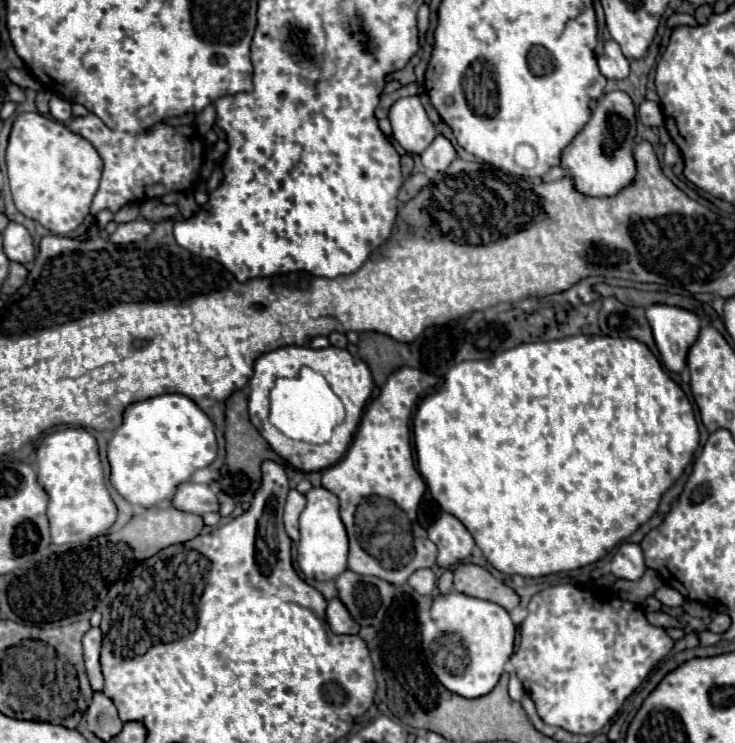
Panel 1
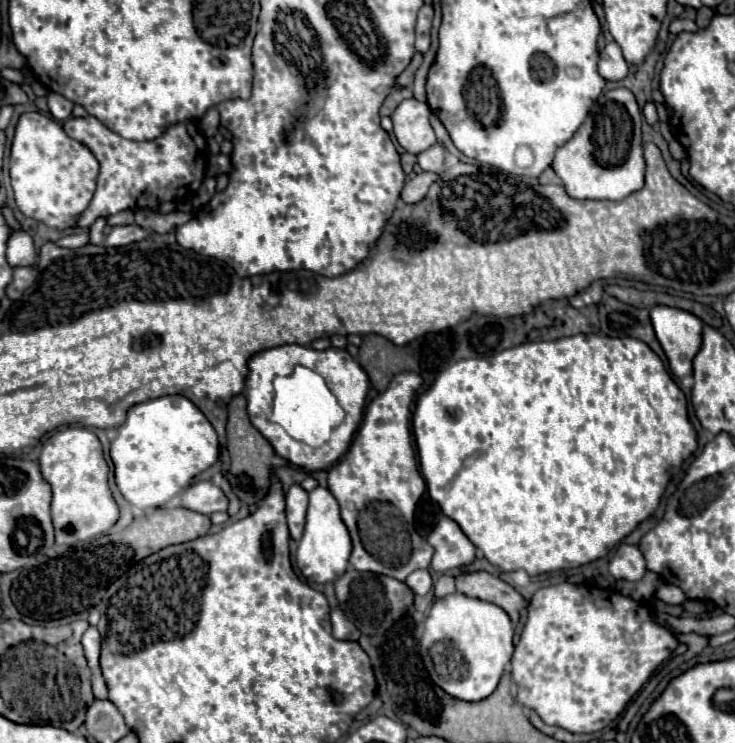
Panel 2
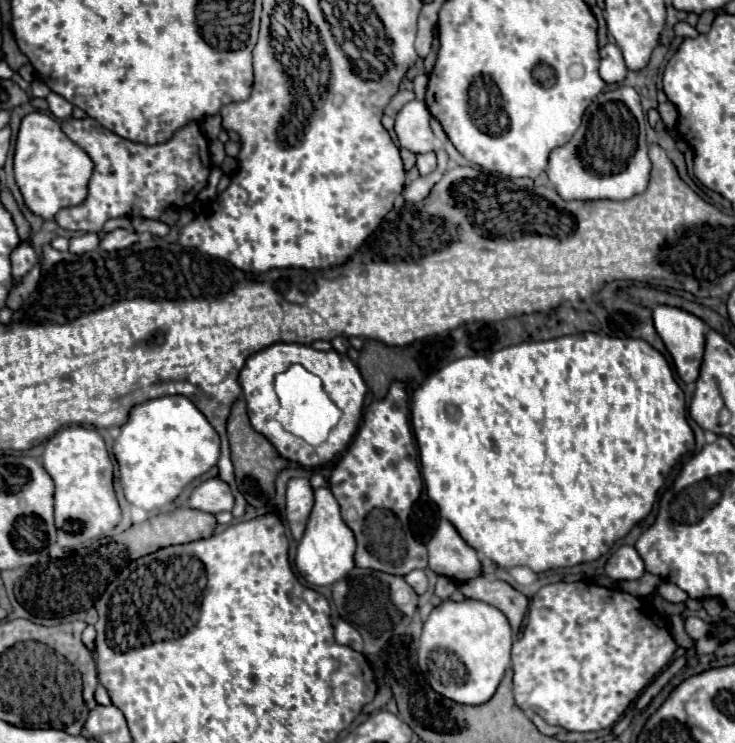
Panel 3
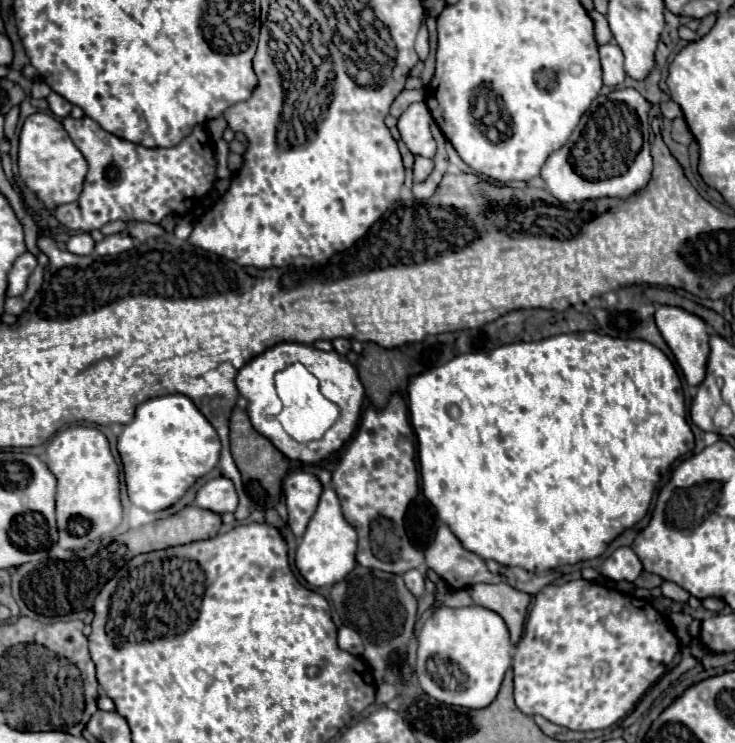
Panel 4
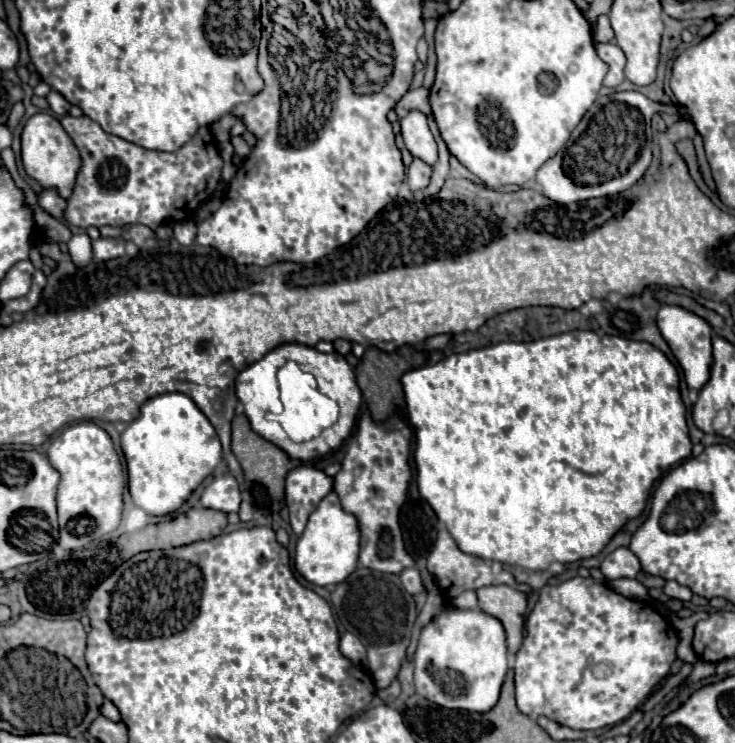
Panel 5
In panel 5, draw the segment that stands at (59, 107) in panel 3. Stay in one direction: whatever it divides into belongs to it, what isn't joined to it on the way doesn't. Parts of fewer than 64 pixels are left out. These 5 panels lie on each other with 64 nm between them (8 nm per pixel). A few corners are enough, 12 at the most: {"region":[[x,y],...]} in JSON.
{"region":[[52,90],[46,98],[54,114],[68,114],[70,102]]}

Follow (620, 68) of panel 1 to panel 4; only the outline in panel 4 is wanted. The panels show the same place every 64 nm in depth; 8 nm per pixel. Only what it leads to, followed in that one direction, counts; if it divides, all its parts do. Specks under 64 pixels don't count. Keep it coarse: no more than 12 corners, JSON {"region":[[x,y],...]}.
{"region":[[616,44],[600,46],[604,84],[624,82],[624,54]]}

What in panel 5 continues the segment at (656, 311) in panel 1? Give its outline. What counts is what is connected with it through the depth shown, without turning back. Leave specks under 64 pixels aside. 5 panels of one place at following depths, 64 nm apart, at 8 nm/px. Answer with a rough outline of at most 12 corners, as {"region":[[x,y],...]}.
{"region":[[662,306],[658,328],[700,390],[712,368],[710,324],[680,306]]}

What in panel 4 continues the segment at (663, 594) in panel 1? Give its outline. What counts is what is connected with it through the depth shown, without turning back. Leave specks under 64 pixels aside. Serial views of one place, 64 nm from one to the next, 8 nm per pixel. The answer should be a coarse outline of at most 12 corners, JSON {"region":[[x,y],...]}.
{"region":[[664,582],[662,594],[670,600],[688,602],[690,594],[674,582]]}

